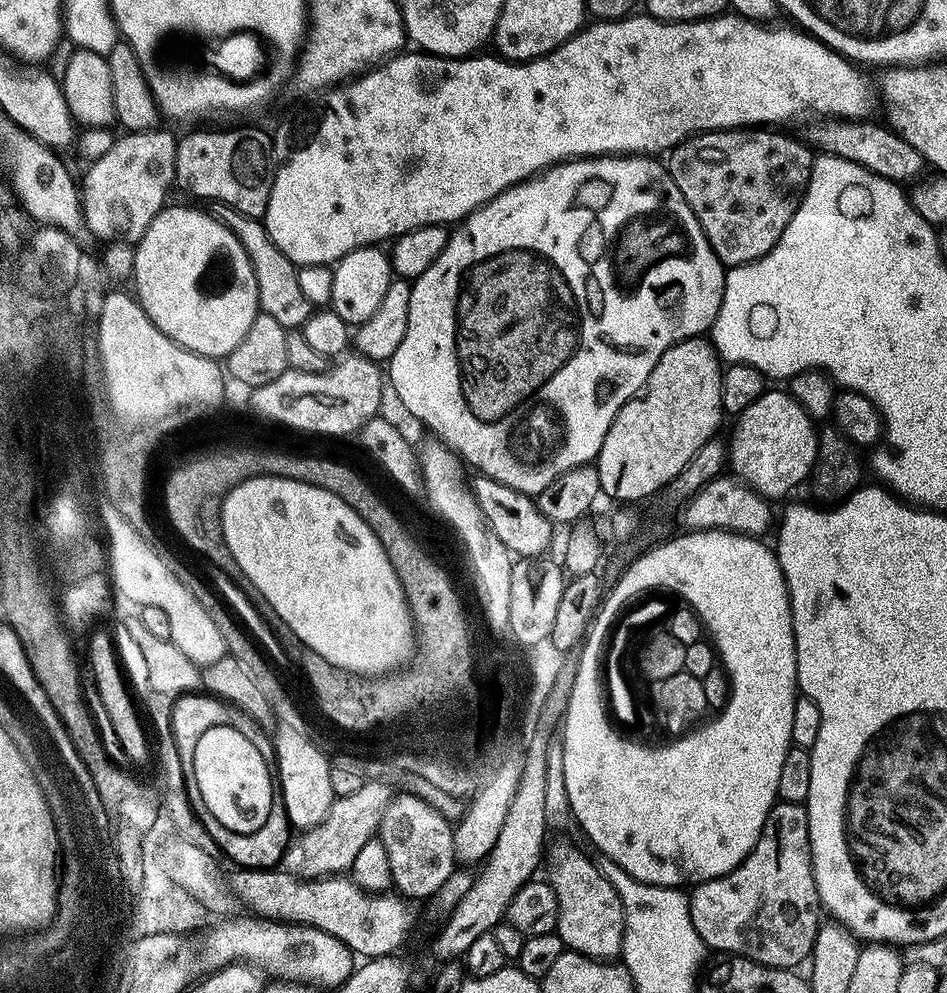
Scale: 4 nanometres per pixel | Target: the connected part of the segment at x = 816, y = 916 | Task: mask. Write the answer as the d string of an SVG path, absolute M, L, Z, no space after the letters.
M792 808L788 812L792 821L769 819L760 832L758 842L734 871L713 880L695 885L688 896L690 918L702 942L716 954L745 956L766 966L799 969L800 963L812 955L814 938L822 923L822 905L812 873L812 853L808 847L808 825L801 819L802 812Z

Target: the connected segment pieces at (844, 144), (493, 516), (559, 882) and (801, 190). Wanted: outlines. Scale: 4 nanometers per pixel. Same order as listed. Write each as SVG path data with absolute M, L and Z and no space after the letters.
M836 118L831 122L812 122L816 124L809 126L806 140L813 149L819 150L821 153L854 162L901 186L915 181L923 173L920 171L926 168L926 161L922 158L922 154L918 154L918 150L914 150L914 146L910 146L910 142L906 142L906 138L902 138L892 131L891 127L885 126L883 123L881 123L882 125L871 124L872 122L868 118L858 120Z
M478 474L470 484L471 493L479 504L488 525L510 553L520 558L533 559L545 555L552 542L553 523L539 510L537 503L529 496L498 482L488 476Z
M558 844L549 849L546 858L547 879L557 896L558 916L555 933L569 951L582 953L592 959L612 960L622 952L625 932L625 912L621 896L598 870L596 863L570 844Z
M738 128L714 132L698 132L695 136L689 136L687 140L683 140L681 144L676 145L671 152L667 153L666 170L670 174L670 178L674 178L674 186L678 186L678 190L682 190L682 198L686 198L690 210L694 210L694 218L698 218L698 222L702 226L702 230L706 234L714 254L718 257L721 264L728 268L737 268L739 264L749 264L755 260L762 259L775 246L778 238L782 238L782 230L786 230L790 218L794 218L794 214L798 210L798 206L808 189L810 174L812 173L812 161L814 159L813 149L803 139L800 139L801 141L795 140L794 137L783 136L780 132L783 131L741 130Z

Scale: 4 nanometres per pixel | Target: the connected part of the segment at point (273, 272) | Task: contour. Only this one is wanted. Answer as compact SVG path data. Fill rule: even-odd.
M217 200L207 205L206 211L228 227L234 238L238 238L238 242L242 242L242 250L246 250L250 266L254 270L254 278L258 282L260 312L270 315L285 329L303 329L304 323L313 314L314 306L306 298L306 294L302 294L297 265L293 264L290 258L286 258L286 254L282 254L278 246L274 246L270 234L264 228L263 219L242 214Z

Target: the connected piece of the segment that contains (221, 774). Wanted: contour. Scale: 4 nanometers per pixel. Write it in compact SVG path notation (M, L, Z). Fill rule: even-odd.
M219 724L202 738L198 738L198 746L194 746L194 778L198 782L200 791L200 803L203 808L222 826L230 826L230 830L235 832L256 832L264 823L267 822L267 816L270 814L272 788L271 776L267 772L266 764L263 762L263 751L256 749L256 744L248 736L243 736L240 728L231 728L228 724Z

